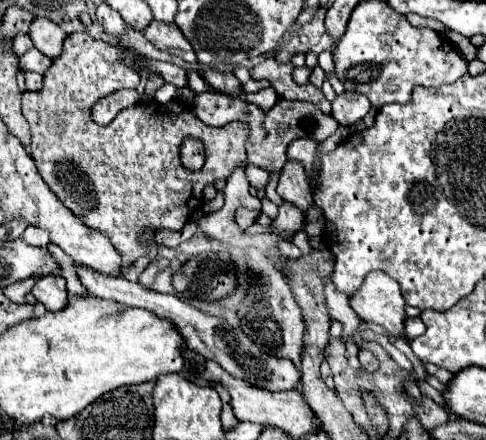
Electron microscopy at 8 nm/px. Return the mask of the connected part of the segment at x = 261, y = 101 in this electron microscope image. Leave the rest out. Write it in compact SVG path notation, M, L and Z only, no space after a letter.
M273 87L261 89L261 91L257 91L257 93L242 91L239 95L241 100L249 103L255 103L255 105L257 105L257 107L261 107L261 109L271 109L271 107L275 105L277 97L279 97L279 95L275 93L275 89L273 89Z

